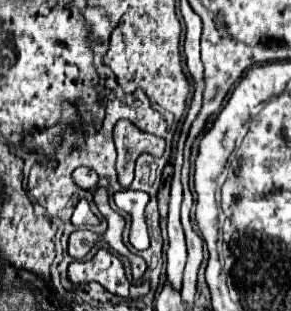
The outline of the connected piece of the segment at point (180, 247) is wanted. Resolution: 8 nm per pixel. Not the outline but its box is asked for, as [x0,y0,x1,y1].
[168,173,186,289]

